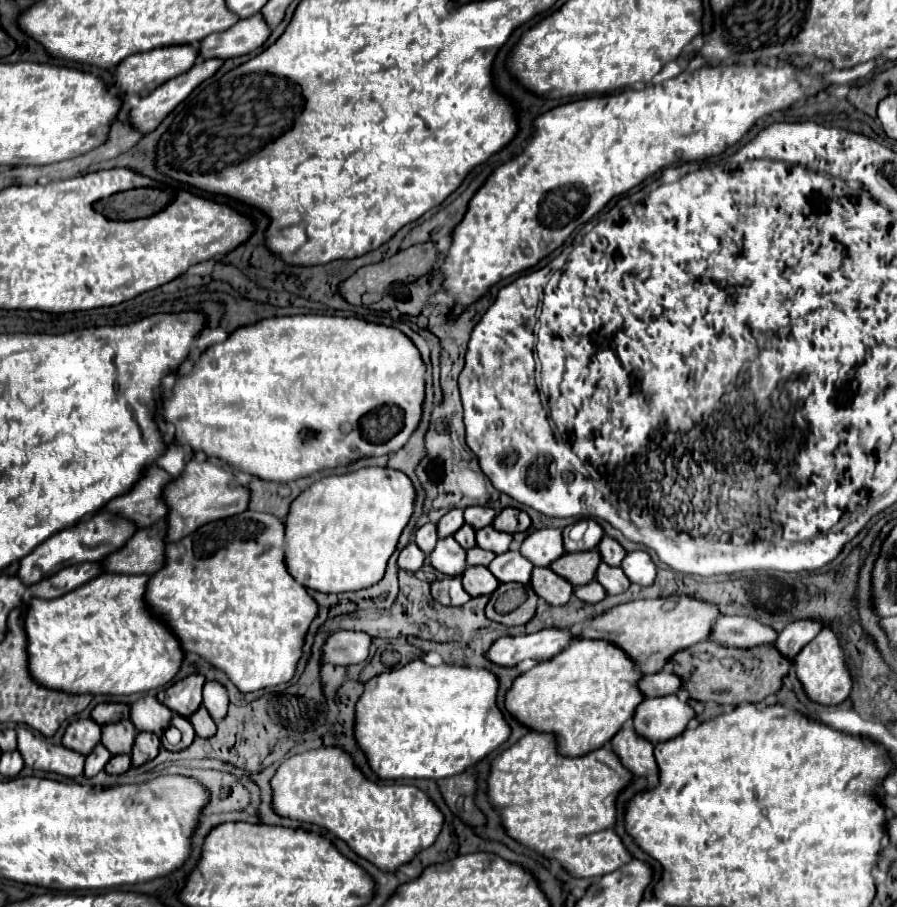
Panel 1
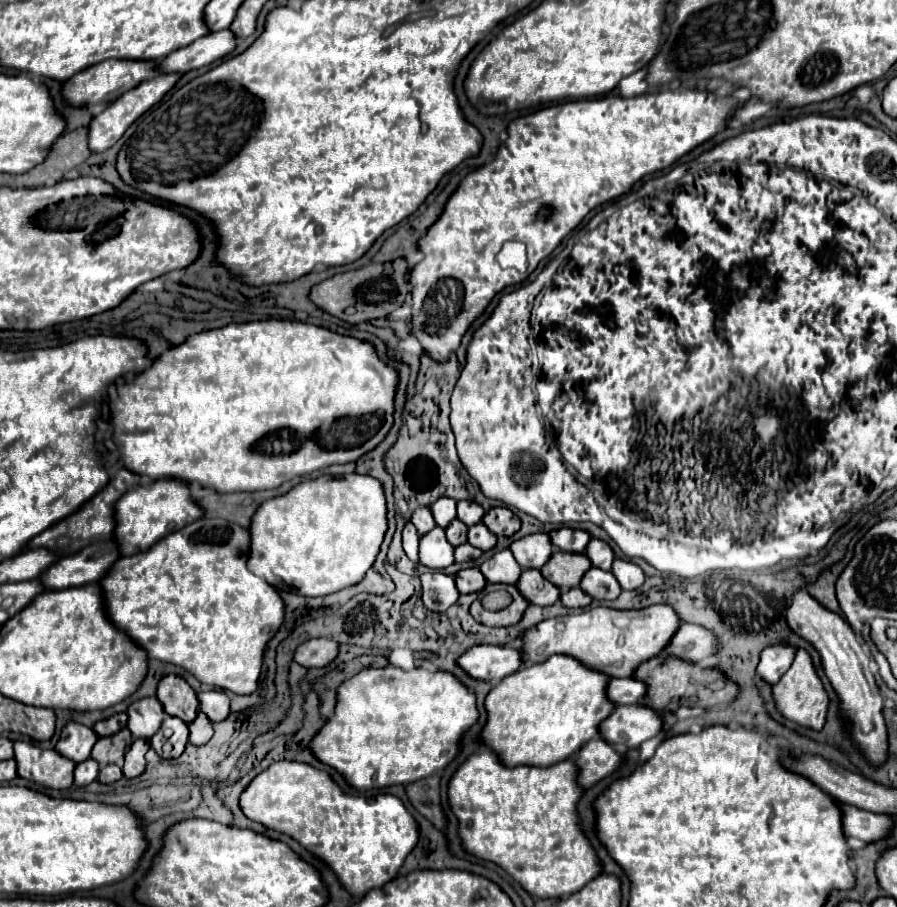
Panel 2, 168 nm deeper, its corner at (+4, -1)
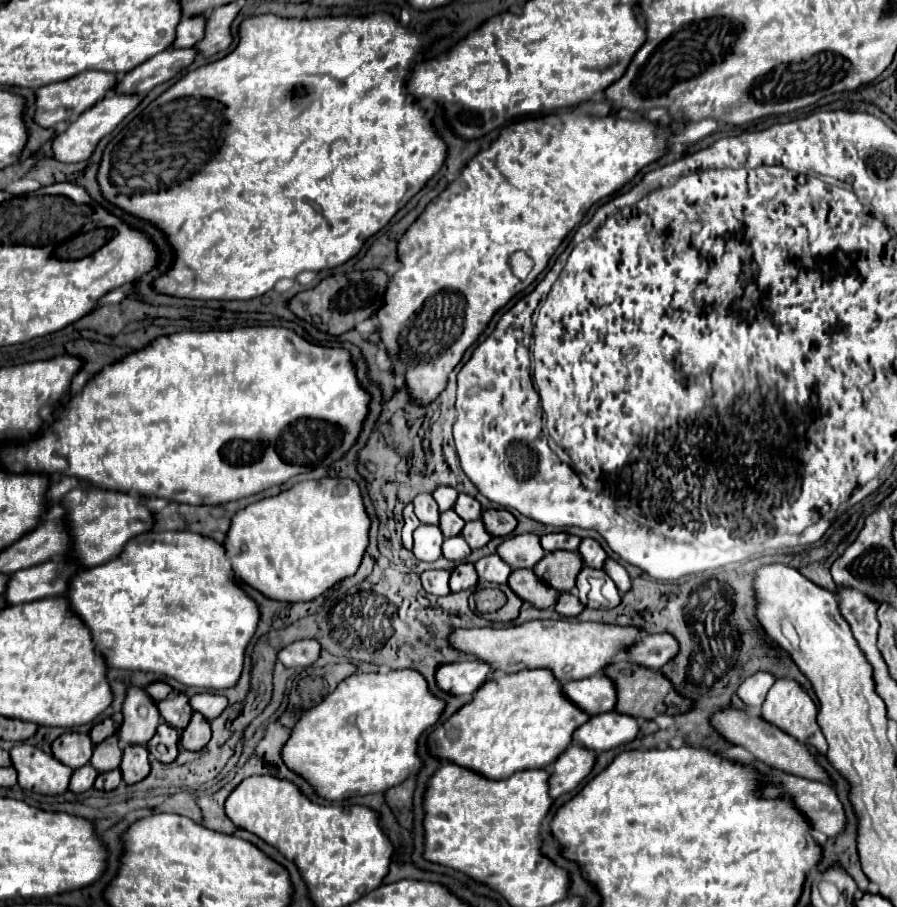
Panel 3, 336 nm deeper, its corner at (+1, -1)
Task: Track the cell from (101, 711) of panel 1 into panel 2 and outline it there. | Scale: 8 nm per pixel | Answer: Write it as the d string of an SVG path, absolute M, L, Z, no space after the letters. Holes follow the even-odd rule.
M123 712L123 714L113 714L113 716L105 718L105 720L99 720L99 722L93 726L93 730L95 730L99 736L113 736L115 732L119 732L119 730L125 728L125 726L127 726L127 714Z

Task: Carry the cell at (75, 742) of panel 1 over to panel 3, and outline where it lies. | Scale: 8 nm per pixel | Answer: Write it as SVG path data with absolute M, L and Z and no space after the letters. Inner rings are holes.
M64 732L52 744L54 758L74 770L88 764L88 760L92 758L92 750L94 750L94 744L90 736L78 734L78 732Z

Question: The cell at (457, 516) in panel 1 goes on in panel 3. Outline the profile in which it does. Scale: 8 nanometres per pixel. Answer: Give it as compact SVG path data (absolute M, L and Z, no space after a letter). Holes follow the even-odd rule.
M438 486L438 488L432 492L432 496L434 496L434 500L438 502L440 512L446 512L446 510L450 510L450 508L454 506L458 492L456 492L454 488L450 488L450 486Z

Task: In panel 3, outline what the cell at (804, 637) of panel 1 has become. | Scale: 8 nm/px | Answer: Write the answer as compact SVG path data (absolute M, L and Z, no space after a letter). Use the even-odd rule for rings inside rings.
M756 672L754 676L746 678L740 688L736 690L736 696L750 708L750 710L760 710L766 692L770 690L770 686L774 684L774 676L766 674L766 672Z

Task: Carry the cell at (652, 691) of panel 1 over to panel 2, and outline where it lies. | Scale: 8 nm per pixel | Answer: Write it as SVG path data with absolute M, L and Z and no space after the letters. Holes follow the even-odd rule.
M613 678L607 686L607 696L617 704L643 704L647 696L647 684L637 678Z

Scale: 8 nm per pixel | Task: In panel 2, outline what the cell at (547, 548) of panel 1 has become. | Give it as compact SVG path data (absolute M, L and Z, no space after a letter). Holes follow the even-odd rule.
M537 532L537 534L525 536L521 540L515 540L509 548L511 548L517 564L523 570L543 568L543 564L547 564L547 560L553 554L553 544L549 540L549 534L545 534L545 532Z

